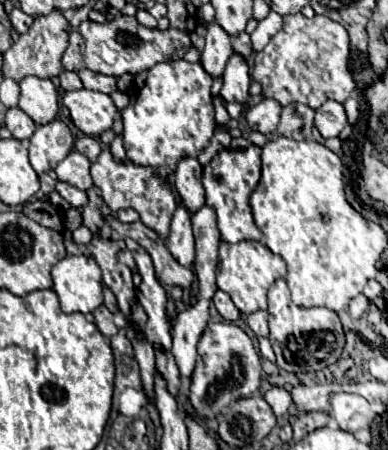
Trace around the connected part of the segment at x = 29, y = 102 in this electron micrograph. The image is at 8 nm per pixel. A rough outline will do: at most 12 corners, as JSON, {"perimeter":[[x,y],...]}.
{"perimeter":[[51,80],[19,82],[19,108],[37,124],[53,122],[59,92]]}

